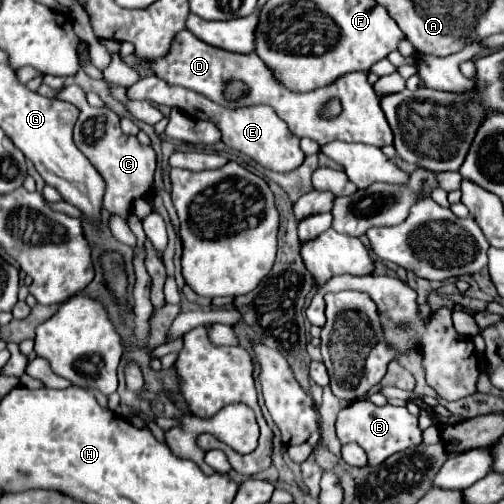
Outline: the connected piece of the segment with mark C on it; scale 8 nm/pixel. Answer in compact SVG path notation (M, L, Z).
M80 102L80 116L74 126L74 144L78 150L96 166L96 170L106 180L104 208L110 214L118 214L128 220L132 204L138 198L148 198L154 190L154 170L156 154L150 146L140 146L136 136L126 136L120 130L120 118L108 108L92 108L88 102Z

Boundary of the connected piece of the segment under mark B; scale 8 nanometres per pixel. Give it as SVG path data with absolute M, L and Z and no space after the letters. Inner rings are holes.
M362 400L354 406L346 406L340 410L338 420L336 420L336 434L342 444L360 444L366 454L368 454L368 464L378 466L382 464L388 456L402 452L410 446L418 446L422 442L422 430L418 428L418 416L410 414L408 408L398 408L398 406L374 406L370 400Z

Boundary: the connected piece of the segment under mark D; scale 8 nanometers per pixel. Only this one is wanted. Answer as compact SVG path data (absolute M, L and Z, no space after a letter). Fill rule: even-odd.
M182 30L174 36L174 42L172 42L166 56L156 58L156 60L146 60L146 64L154 72L154 76L162 78L170 86L182 86L182 88L194 90L194 92L210 98L216 104L230 104L222 96L224 84L228 80L242 80L250 88L250 94L242 100L244 106L266 104L270 108L274 108L274 112L288 124L292 134L296 134L298 138L304 138L304 136L312 138L320 146L326 142L332 142L332 140L362 142L362 144L372 144L378 148L392 144L392 130L382 114L380 100L374 94L372 86L368 84L364 72L344 74L342 78L338 78L338 82L334 82L326 88L318 88L318 90L312 90L306 94L296 94L296 92L282 88L278 82L274 82L272 72L266 68L266 64L254 52L236 54L236 52L228 52L222 48L214 48L214 46L198 40L196 36L192 36L188 30ZM334 98L340 100L342 112L334 118L324 118L322 116L324 106Z

